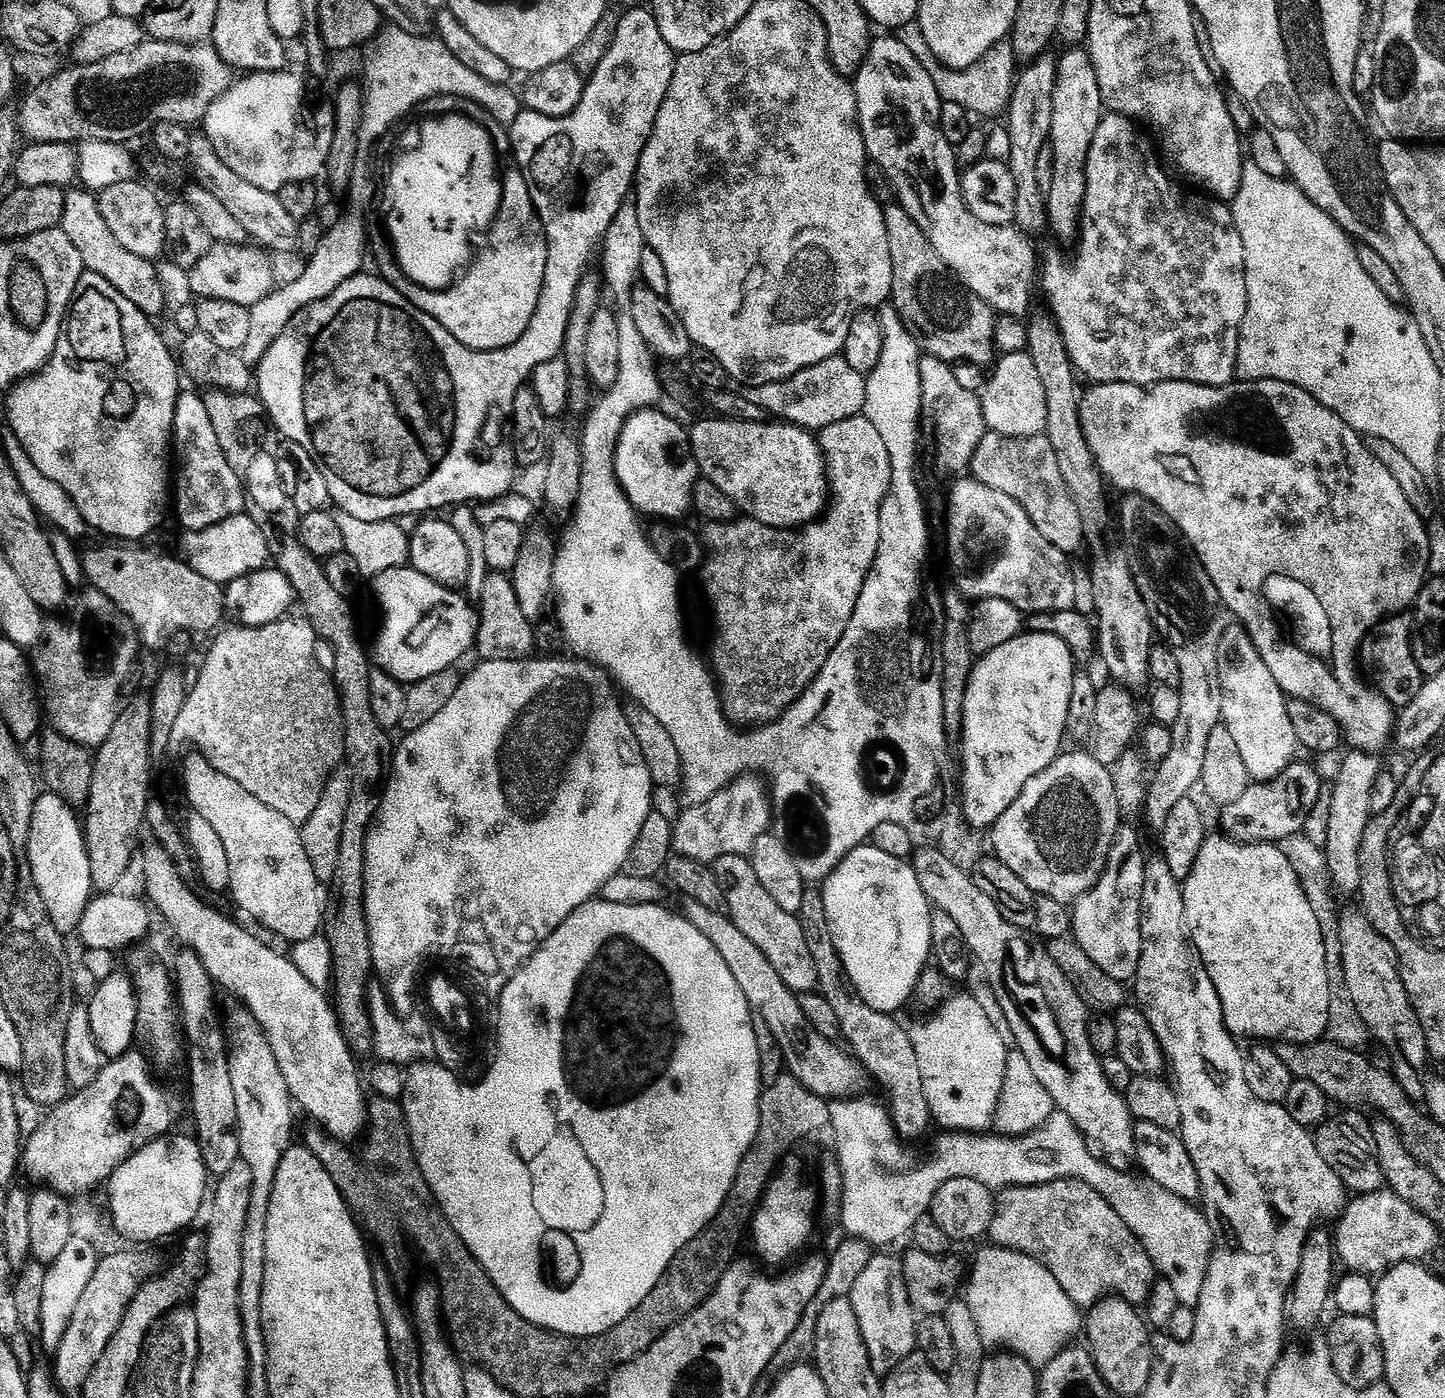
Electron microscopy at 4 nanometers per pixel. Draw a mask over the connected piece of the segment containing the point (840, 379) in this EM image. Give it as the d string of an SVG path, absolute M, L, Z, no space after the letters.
M843 355L826 358L818 366L810 366L789 380L779 380L773 384L763 384L748 388L746 395L750 402L765 409L769 417L780 422L797 424L800 428L819 430L834 426L834 422L846 422L864 411L866 402L866 377L853 370Z

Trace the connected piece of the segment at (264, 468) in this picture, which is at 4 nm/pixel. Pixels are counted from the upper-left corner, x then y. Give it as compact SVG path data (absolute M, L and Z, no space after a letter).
M211 389L203 393L204 405L206 410L210 413L210 423L213 424L215 432L218 434L218 442L222 442L222 454L226 454L226 462L230 462L230 470L234 470L234 474L238 474L240 483L244 486L244 499L246 501L246 515L250 518L254 518L254 522L258 522L258 530L262 530L263 536L266 537L266 546L268 547L269 557L274 561L275 567L279 570L280 573L284 575L285 578L290 582L292 587L293 597L298 601L298 608L301 608L303 619L307 620L311 624L312 629L316 631L317 637L319 639L325 640L330 646L334 646L334 654L336 655L335 668L331 672L331 677L336 685L338 694L340 695L340 705L344 711L344 729L346 730L346 750L344 751L344 758L346 761L346 766L350 770L352 775L352 785L350 786L350 807L346 810L346 823L342 826L342 842L338 846L338 870L334 870L334 878L332 879L331 887L334 891L331 893L330 900L334 907L331 909L330 915L326 920L326 935L328 941L330 942L330 950L332 951L332 973L334 975L334 989L336 988L336 996L334 995L334 1007L336 1009L336 1015L340 1022L340 1027L343 1031L343 1034L346 1039L348 1039L348 1044L353 1048L357 1053L360 1052L369 1052L371 1053L374 1048L374 1041L372 1038L372 1017L370 1015L370 1009L368 1006L368 998L370 995L370 987L368 988L368 979L372 976L372 971L374 971L374 965L372 963L372 947L370 946L370 934L368 933L368 920L366 918L366 906L364 905L364 855L366 854L366 838L368 837L368 832L372 829L372 823L376 820L376 815L378 810L382 806L384 801L384 791L388 788L388 779L392 776L392 757L394 755L394 740L390 737L389 729L386 729L381 726L378 722L378 717L374 714L374 706L370 706L370 674L374 671L373 661L370 659L370 652L364 649L364 644L360 641L360 632L356 629L356 616L352 613L352 608L348 605L348 600L339 592L338 589L332 585L332 580L330 577L324 573L325 565L321 561L317 560L315 556L310 554L310 550L306 550L306 546L300 540L300 522L302 517L298 514L298 510L294 506L292 501L292 493L286 487L284 488L284 480L280 477L280 464L276 461L276 456L272 453L272 440L268 437L268 432L270 433L270 421L268 418L268 412L264 409L264 404L262 401L252 394L245 394L242 392L224 392L221 389Z

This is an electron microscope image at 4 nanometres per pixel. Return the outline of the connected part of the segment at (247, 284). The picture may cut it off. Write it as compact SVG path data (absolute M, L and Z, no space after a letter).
M213 243L206 258L202 258L202 262L187 273L188 288L200 300L238 302L238 306L252 308L262 302L262 298L266 298L266 294L270 294L278 284L276 272L268 259L267 251L254 246Z

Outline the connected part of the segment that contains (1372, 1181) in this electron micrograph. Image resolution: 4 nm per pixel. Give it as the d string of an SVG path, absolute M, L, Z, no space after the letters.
M1356 1110L1341 1111L1341 1116L1329 1115L1328 1119L1315 1129L1316 1145L1324 1161L1338 1174L1349 1193L1365 1196L1381 1191L1385 1187L1382 1166L1378 1162L1378 1150L1372 1133L1373 1125L1368 1124L1367 1115Z

